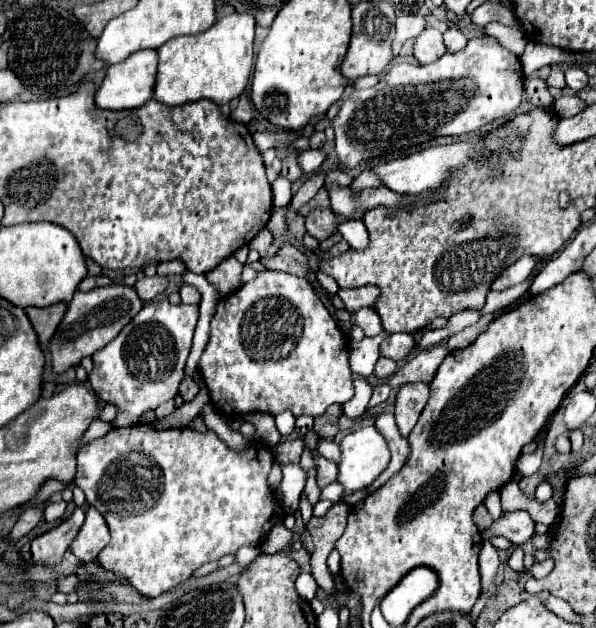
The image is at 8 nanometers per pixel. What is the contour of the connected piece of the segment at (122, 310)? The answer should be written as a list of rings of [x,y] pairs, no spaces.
[[[107,285],[107,287],[97,287],[87,293],[77,291],[67,305],[67,313],[61,321],[61,329],[55,331],[49,351],[51,351],[51,369],[55,373],[63,373],[65,369],[77,365],[83,357],[91,357],[95,351],[103,349],[107,343],[111,343],[119,331],[141,311],[143,303],[137,297],[133,287],[127,285]]]

